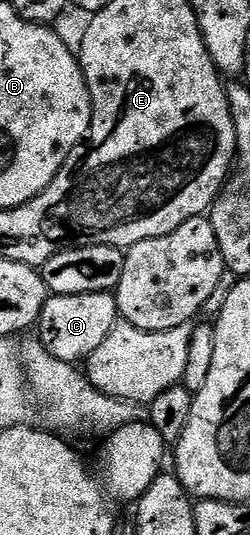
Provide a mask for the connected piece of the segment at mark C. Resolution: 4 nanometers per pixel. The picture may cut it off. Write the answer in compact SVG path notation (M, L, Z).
M93 292L92 294L47 295L44 310L36 325L37 339L52 354L64 362L77 365L86 361L97 350L104 338L112 334L115 324L119 323L118 297L114 292Z

